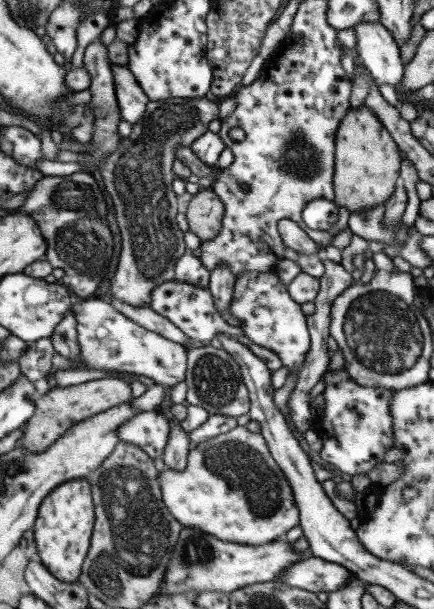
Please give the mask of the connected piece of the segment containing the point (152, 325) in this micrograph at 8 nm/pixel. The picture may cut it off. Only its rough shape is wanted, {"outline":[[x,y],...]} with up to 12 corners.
{"outline":[[112,304],[133,322],[171,342],[193,340],[148,306]]}

